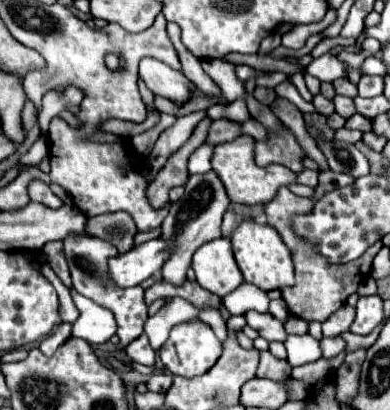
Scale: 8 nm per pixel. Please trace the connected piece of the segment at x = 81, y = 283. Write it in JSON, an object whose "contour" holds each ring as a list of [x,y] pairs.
{"contour":[[[71,235],[69,239],[65,239],[65,257],[69,263],[69,271],[71,271],[71,279],[73,279],[73,287],[93,299],[97,305],[107,307],[109,311],[113,311],[115,319],[117,319],[117,335],[121,337],[121,345],[125,347],[127,343],[131,343],[133,339],[137,339],[143,333],[143,323],[147,319],[147,307],[143,303],[143,289],[141,287],[129,287],[129,289],[117,289],[109,277],[107,277],[107,259],[117,255],[117,249],[99,237],[91,237],[91,235]]]}

